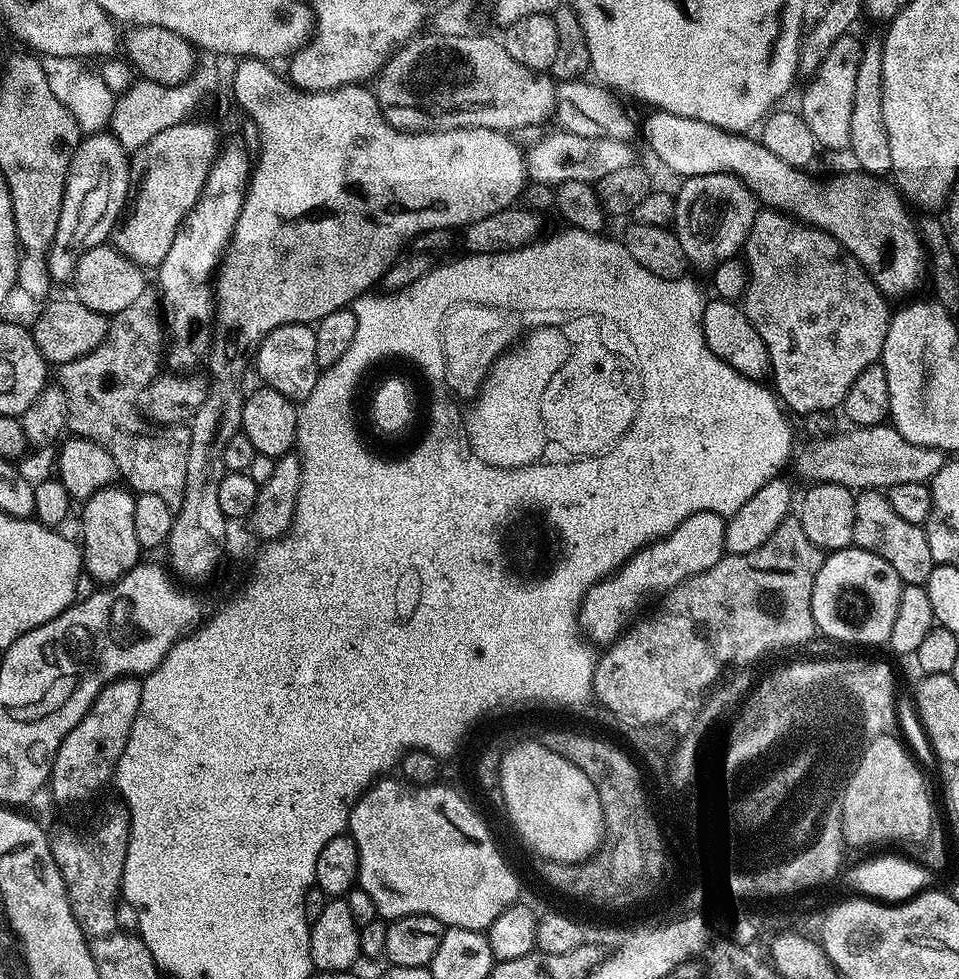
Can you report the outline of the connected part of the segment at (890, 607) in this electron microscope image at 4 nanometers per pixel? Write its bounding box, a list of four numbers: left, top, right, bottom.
[812,546,902,645]

